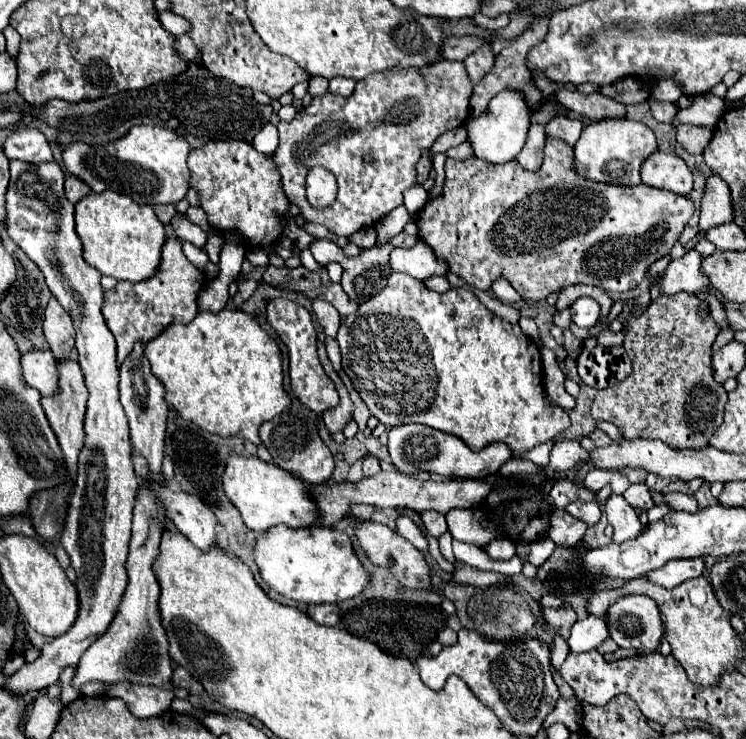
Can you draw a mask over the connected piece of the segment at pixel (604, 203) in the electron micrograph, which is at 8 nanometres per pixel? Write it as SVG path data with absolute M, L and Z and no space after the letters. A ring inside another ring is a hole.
M549 136L547 144L545 144L545 158L543 158L543 164L541 164L541 168L537 172L525 170L517 160L511 160L507 164L489 164L489 162L485 162L481 158L467 158L467 160L461 160L461 162L453 160L453 158L447 158L443 192L439 196L431 198L415 216L415 224L419 228L419 240L425 242L435 252L437 258L447 262L449 272L457 274L467 284L475 286L477 290L485 290L485 292L491 290L491 286L493 286L493 282L497 278L505 278L529 302L545 300L551 292L559 292L559 290L563 290L563 288L567 288L571 284L589 284L589 286L597 286L597 288L601 288L605 292L627 292L627 290L633 290L645 278L645 272L649 270L649 266L655 264L659 258L669 254L673 244L683 234L689 218L693 216L695 206L693 206L689 196L673 194L669 190L659 190L659 188L651 188L651 186L645 186L645 184L639 184L639 186L611 186L611 184L597 184L597 182L585 180L585 178L581 178L575 172L575 168L571 164L571 156L573 156L573 148L569 144Z

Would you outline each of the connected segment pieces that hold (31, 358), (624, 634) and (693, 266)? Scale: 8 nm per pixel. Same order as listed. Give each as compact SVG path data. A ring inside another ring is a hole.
M31 350L23 354L23 378L25 382L39 390L41 396L55 396L59 394L57 386L57 358L51 350Z
M623 596L607 610L607 624L619 648L655 652L665 636L657 602L649 596Z
M689 250L683 258L673 260L667 266L665 276L661 278L661 290L665 294L677 294L677 292L689 292L689 294L709 294L709 278L701 270L703 254L697 250Z

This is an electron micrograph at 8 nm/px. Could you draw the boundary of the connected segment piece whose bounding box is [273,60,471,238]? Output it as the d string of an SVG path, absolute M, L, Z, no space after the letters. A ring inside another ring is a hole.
M439 60L431 64L427 70L419 72L415 68L409 70L387 70L385 74L371 74L357 82L353 94L349 98L327 94L327 112L309 114L309 110L299 110L291 122L279 122L279 148L273 154L273 162L281 174L281 186L291 204L301 210L301 216L307 222L323 224L337 238L353 236L361 228L371 228L379 222L387 212L403 204L405 188L415 184L415 164L421 158L423 150L429 150L433 142L467 122L469 118L469 98L471 98L471 82L463 62ZM313 166L321 166L335 174L339 184L339 194L333 206L315 210L309 206L305 198L305 178Z

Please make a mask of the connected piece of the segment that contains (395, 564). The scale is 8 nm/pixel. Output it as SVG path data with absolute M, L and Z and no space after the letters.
M363 522L355 526L355 534L359 538L361 548L367 552L369 560L377 566L387 566L393 576L401 582L401 586L409 590L431 590L431 566L427 564L425 556L405 538L401 538L395 530L391 530L385 524L373 524L373 522Z

